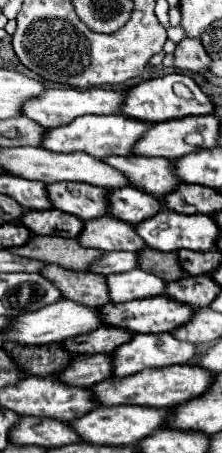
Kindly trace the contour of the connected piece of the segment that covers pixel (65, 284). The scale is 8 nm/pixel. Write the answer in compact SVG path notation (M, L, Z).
M47 265L41 275L47 275L47 279L51 279L63 291L63 297L71 301L91 307L103 307L109 303L107 279L103 275L91 271L67 271L59 265Z

